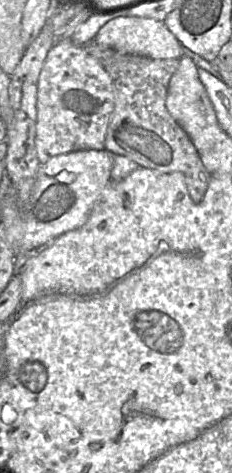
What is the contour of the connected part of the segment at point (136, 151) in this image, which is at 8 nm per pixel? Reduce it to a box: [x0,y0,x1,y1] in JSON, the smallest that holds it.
[80,39,211,202]

